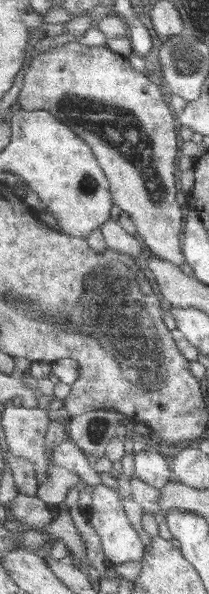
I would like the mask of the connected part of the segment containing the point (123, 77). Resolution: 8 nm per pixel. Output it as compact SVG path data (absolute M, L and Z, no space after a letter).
M77 41L50 48L30 63L19 92L22 109L43 109L58 116L63 123L74 128L75 133L90 144L98 162L110 180L114 203L127 212L137 226L138 236L156 258L175 265L186 263L183 248L185 223L183 207L177 203L175 169L177 169L177 121L169 109L164 93L147 77L131 67L128 59L111 51L107 46L88 46Z

